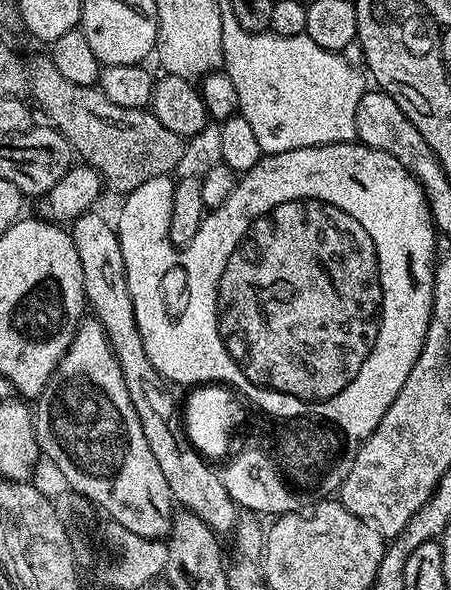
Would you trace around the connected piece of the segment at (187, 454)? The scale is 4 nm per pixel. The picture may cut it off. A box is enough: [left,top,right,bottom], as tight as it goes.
[70,211,238,535]

